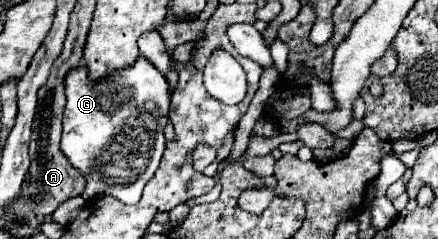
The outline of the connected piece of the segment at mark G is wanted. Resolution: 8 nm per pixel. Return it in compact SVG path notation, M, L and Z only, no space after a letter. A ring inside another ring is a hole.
M138 56L136 64L120 68L100 82L88 78L88 68L76 66L64 78L64 86L66 110L62 120L62 152L76 170L84 172L86 188L82 198L88 202L96 196L116 196L124 204L138 202L142 188L154 176L166 148L164 126L168 122L172 94L166 76L144 60L144 56ZM128 122L130 136L118 136Z

